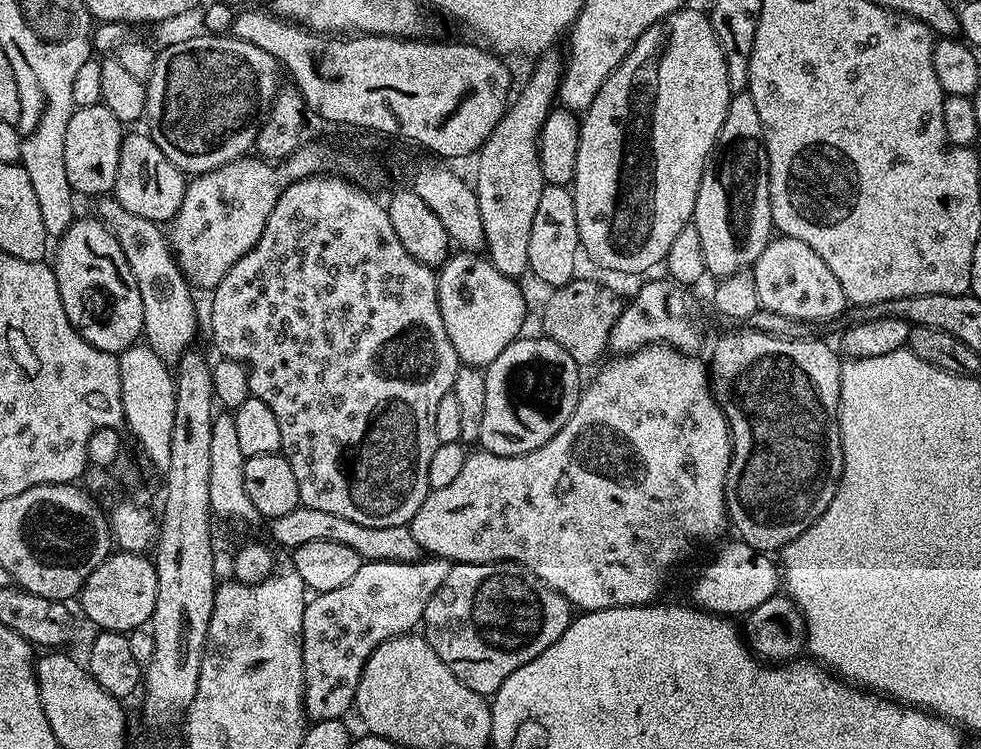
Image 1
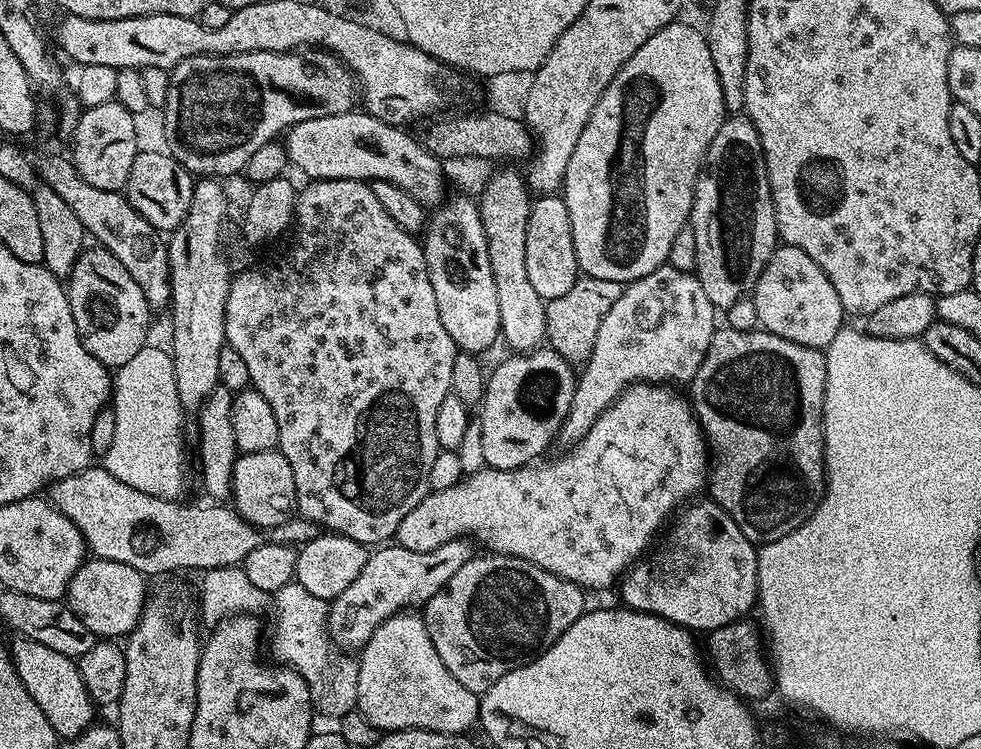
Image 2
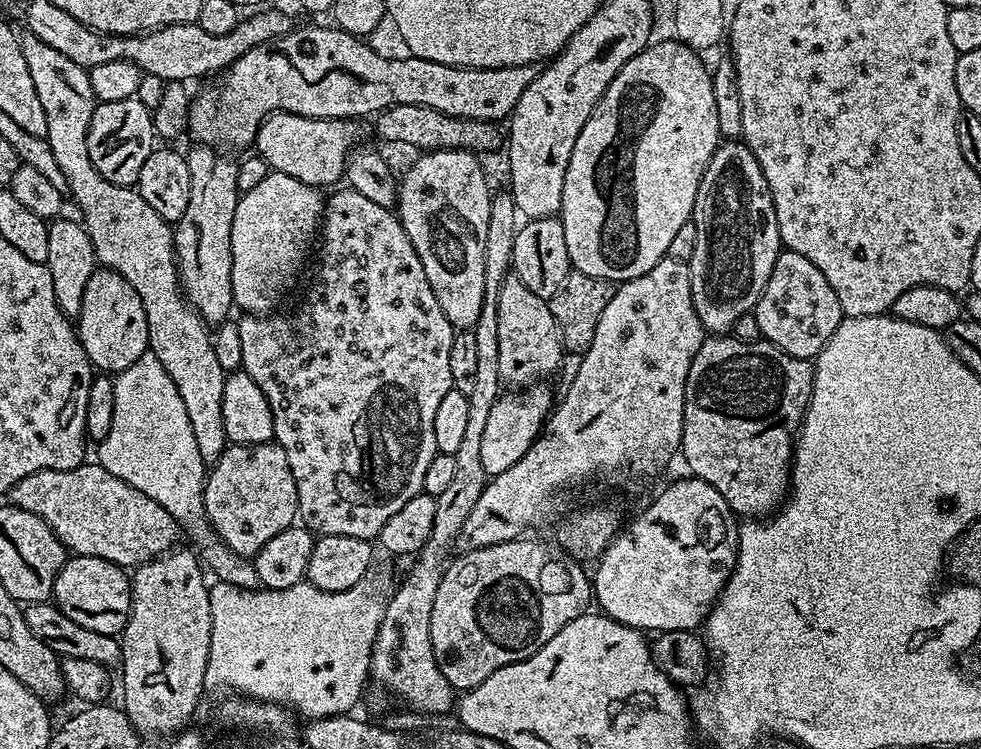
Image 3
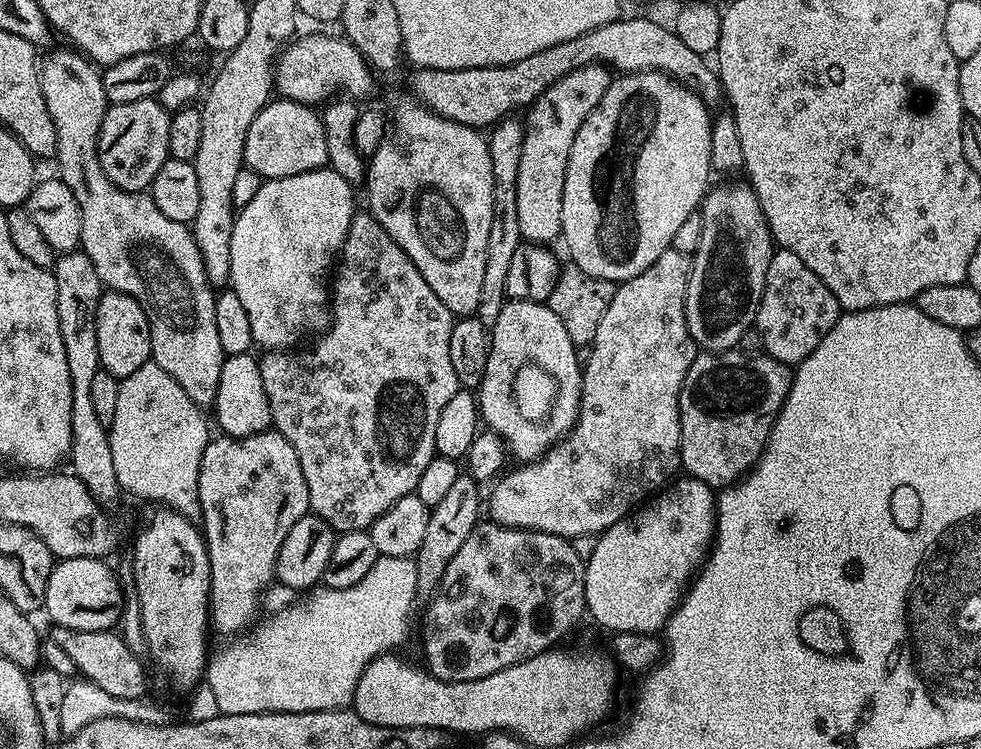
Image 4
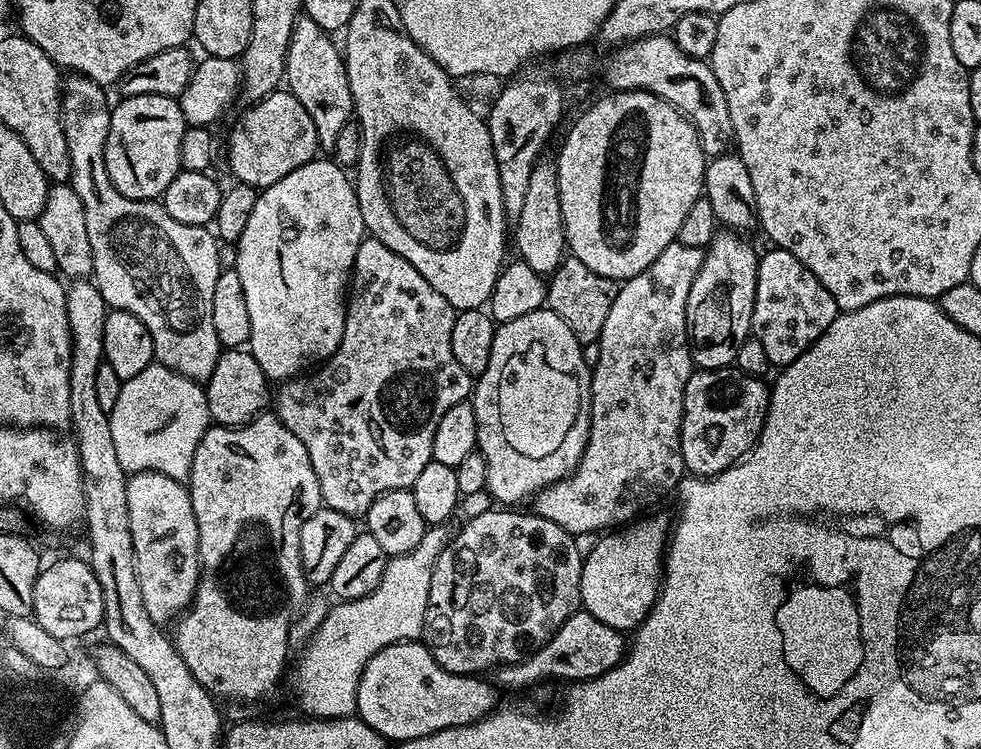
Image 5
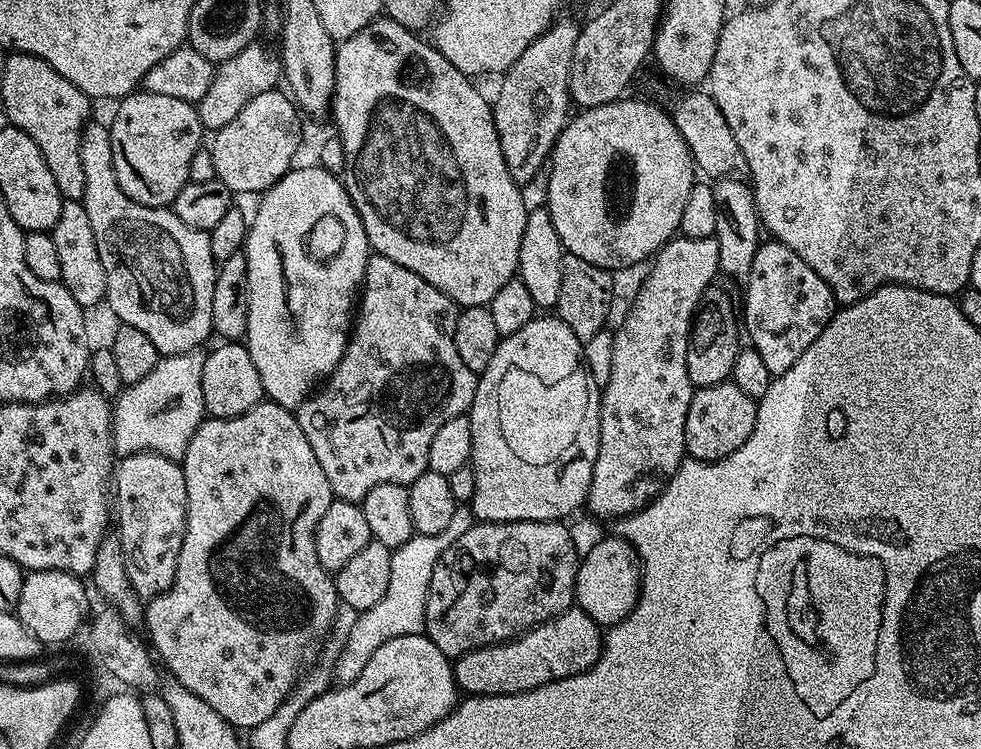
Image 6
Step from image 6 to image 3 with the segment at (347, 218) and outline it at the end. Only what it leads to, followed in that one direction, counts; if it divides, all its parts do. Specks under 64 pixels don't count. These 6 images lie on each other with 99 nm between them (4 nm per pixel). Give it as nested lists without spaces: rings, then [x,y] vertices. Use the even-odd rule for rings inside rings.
[[[269,171],[266,178],[262,178],[262,182],[258,182],[258,186],[254,186],[254,190],[243,193],[240,201],[236,203],[234,210],[234,226],[230,226],[230,250],[232,251],[232,298],[237,309],[243,310],[248,314],[268,314],[273,311],[272,308],[292,287],[296,284],[296,275],[300,272],[300,267],[304,264],[304,259],[308,256],[308,247],[313,247],[314,237],[317,235],[318,229],[322,224],[322,217],[326,207],[325,197],[320,197],[321,189],[319,187],[307,184],[306,182],[298,182],[298,178],[290,178],[290,174],[282,174],[281,172]]]

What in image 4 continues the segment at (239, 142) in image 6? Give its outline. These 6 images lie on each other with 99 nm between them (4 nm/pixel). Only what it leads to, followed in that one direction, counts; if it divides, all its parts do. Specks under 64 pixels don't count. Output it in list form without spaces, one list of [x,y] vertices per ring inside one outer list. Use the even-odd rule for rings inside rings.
[[[269,100],[267,106],[254,118],[254,122],[250,122],[244,147],[244,162],[264,180],[290,178],[294,174],[325,167],[328,155],[321,113],[315,107],[300,104],[296,100]]]

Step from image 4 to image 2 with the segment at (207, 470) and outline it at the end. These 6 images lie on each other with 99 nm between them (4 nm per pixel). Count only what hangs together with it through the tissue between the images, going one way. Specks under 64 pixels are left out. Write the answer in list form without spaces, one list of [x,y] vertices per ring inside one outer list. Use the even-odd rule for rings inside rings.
[[[278,450],[237,455],[230,504],[237,516],[256,528],[273,528],[286,522],[296,508],[294,470],[290,470],[290,462],[286,462],[286,458]]]

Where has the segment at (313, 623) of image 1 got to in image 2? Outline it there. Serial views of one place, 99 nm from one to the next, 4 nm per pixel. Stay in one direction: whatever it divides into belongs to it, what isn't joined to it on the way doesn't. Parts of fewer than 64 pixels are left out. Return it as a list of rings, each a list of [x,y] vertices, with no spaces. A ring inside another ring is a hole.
[[[468,538],[442,542],[442,546],[434,546],[434,550],[406,550],[392,542],[369,551],[366,566],[362,566],[358,578],[328,604],[328,634],[332,643],[344,650],[363,648],[386,618],[427,604],[473,555],[474,544]]]

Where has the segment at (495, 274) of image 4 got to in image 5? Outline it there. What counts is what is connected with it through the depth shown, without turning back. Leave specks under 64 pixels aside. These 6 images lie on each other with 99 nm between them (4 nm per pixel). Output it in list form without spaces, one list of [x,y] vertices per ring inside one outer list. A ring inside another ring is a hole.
[[[523,76],[516,78],[521,80],[513,79],[505,83],[504,89],[498,94],[486,117],[494,150],[494,162],[498,162],[502,206],[505,216],[512,222],[522,214],[530,174],[536,169],[541,159],[540,151],[543,150],[544,143],[551,138],[552,131],[564,112],[564,96],[560,93],[561,85],[555,79],[552,81],[544,76]]]

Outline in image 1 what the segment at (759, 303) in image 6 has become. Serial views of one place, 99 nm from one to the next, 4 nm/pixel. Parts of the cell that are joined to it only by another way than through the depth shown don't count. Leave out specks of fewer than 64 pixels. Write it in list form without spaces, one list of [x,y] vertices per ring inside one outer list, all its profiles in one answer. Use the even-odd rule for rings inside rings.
[[[777,235],[768,241],[766,250],[758,254],[755,264],[750,269],[754,278],[754,290],[758,290],[758,302],[765,312],[782,314],[790,321],[804,324],[824,324],[842,315],[844,308],[849,307],[846,294],[842,294],[842,286],[838,286],[838,278],[834,273],[806,246],[806,242],[798,242],[798,238]]]

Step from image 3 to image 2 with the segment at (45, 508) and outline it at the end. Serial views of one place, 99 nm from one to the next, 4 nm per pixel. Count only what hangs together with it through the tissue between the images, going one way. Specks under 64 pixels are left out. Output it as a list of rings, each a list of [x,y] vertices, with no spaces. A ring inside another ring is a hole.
[[[89,466],[73,476],[53,480],[46,496],[62,515],[70,518],[93,557],[134,566],[145,578],[164,576],[179,568],[240,566],[250,550],[266,541],[299,546],[318,535],[316,523],[299,514],[278,526],[263,529],[246,522],[220,502],[207,502],[199,508],[180,500],[154,498],[154,494],[142,494],[142,490],[126,486],[126,482],[118,482],[102,466]]]

